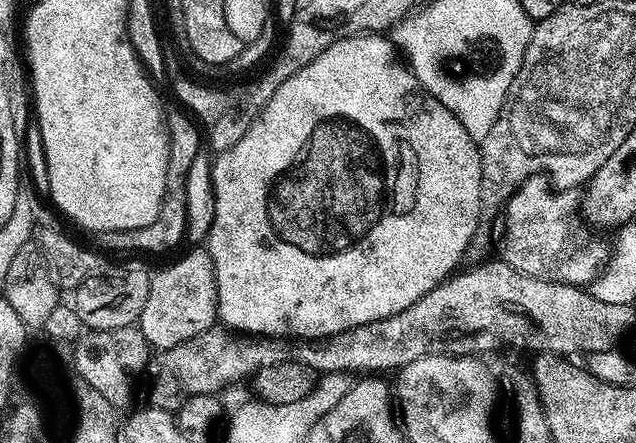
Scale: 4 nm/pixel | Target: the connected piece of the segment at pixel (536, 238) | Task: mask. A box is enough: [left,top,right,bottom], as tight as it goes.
[500,174,599,285]

